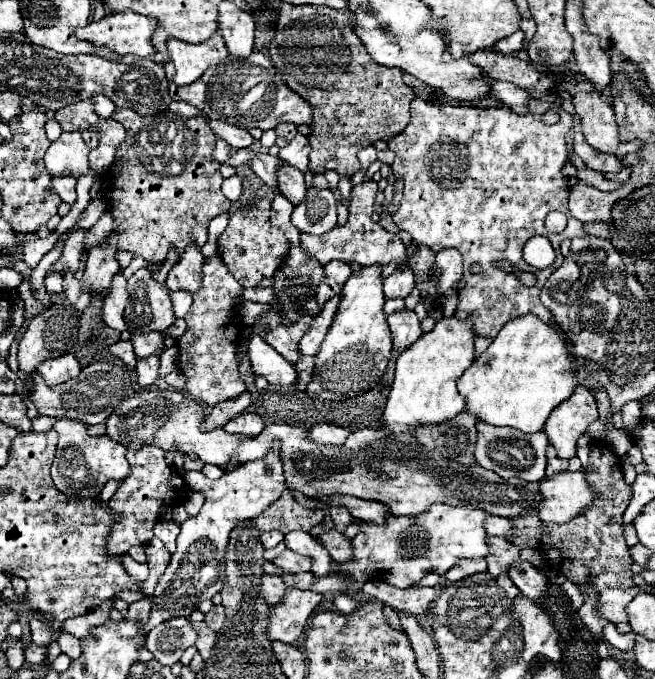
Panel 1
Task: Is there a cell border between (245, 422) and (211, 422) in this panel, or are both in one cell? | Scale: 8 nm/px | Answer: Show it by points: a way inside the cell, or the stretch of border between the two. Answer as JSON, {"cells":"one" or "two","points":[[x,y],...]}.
{"cells":"two","points":[[224,427],[226,421],[229,421],[230,419],[232,419],[233,416],[241,414],[241,412],[244,412],[249,409]]}

